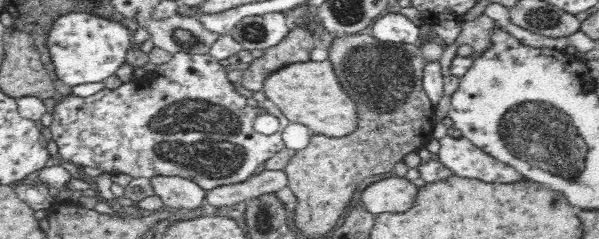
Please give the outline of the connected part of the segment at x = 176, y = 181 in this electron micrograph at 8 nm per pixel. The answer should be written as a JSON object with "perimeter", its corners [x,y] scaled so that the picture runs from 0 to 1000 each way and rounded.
{"perimeter":[[[299,736],[250,741],[249,766],[262,824],[269,824],[280,879],[336,870],[342,803],[324,757]]]}

